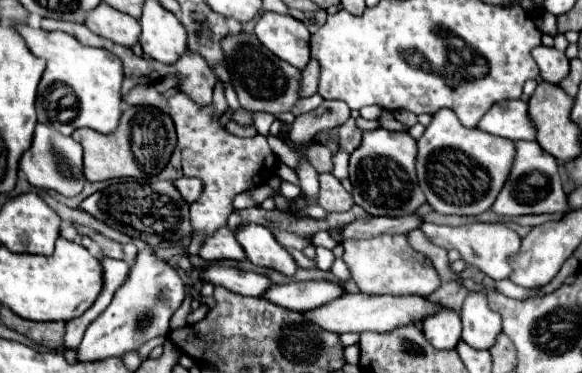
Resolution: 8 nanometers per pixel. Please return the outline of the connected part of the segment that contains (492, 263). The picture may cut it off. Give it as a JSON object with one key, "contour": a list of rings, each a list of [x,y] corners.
{"contour":[[[431,219],[429,222],[423,220],[423,233],[433,245],[439,245],[447,251],[457,249],[461,253],[463,261],[467,261],[469,265],[475,265],[479,271],[483,271],[491,279],[507,279],[509,277],[509,273],[511,273],[509,255],[513,255],[521,247],[521,237],[503,223],[473,222],[450,226],[432,223]]]}

